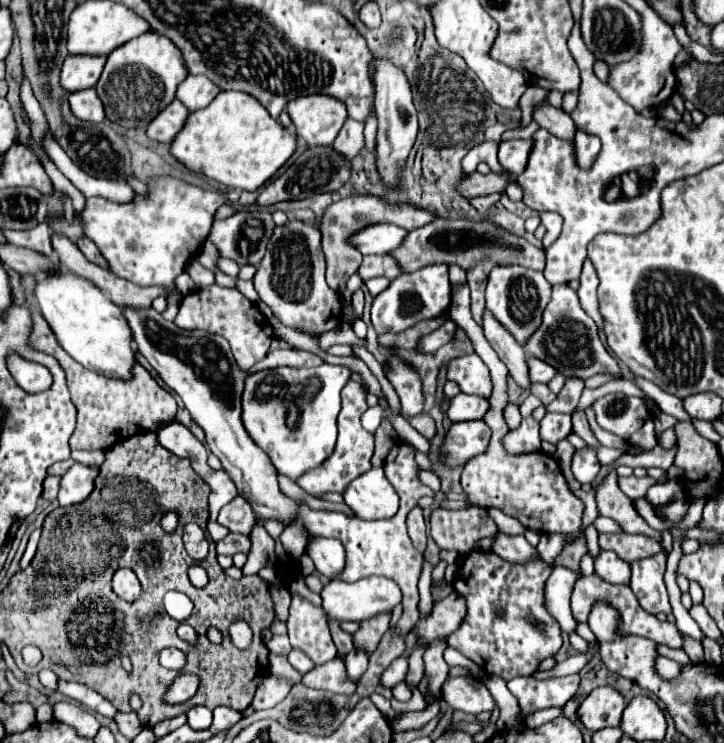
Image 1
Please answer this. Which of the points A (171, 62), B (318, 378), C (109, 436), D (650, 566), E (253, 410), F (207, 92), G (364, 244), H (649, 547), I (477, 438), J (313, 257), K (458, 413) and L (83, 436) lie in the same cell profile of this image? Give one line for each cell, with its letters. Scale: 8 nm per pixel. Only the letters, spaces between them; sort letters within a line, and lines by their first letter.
A
B E
C L
D
F
G
H
I
J
K

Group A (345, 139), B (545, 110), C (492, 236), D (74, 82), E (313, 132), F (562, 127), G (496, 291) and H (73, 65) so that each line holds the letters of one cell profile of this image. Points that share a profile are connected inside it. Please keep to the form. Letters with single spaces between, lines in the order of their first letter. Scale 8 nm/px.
A
B F
C
D H
E
G

